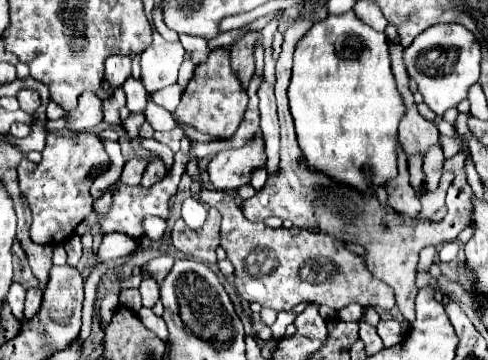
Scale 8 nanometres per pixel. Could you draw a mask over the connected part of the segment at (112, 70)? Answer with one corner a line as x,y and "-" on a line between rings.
113,55
105,61
105,81
109,83
111,89
117,89
125,83
125,79
131,73
131,59
129,57
121,57
121,55

